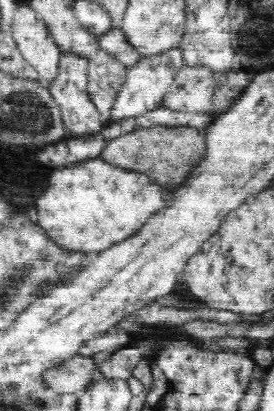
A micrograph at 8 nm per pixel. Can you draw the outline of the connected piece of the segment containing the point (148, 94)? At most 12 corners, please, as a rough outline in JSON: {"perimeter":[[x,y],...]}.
{"perimeter":[[181,47],[140,58],[107,121],[162,106],[185,66]]}

